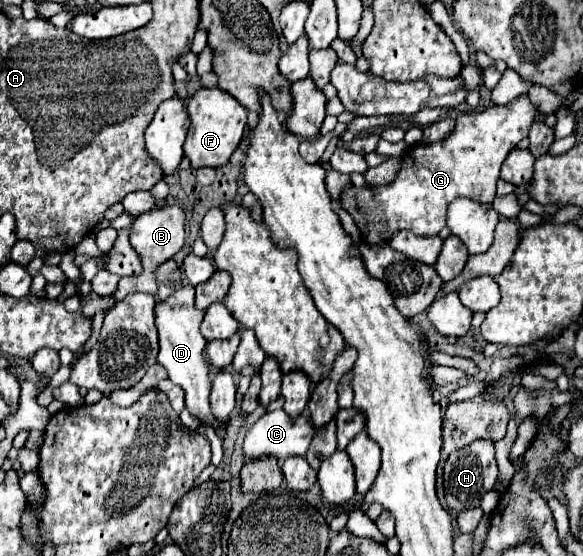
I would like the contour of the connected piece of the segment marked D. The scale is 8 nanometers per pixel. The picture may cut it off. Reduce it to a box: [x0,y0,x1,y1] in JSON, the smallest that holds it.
[156,286,228,440]

